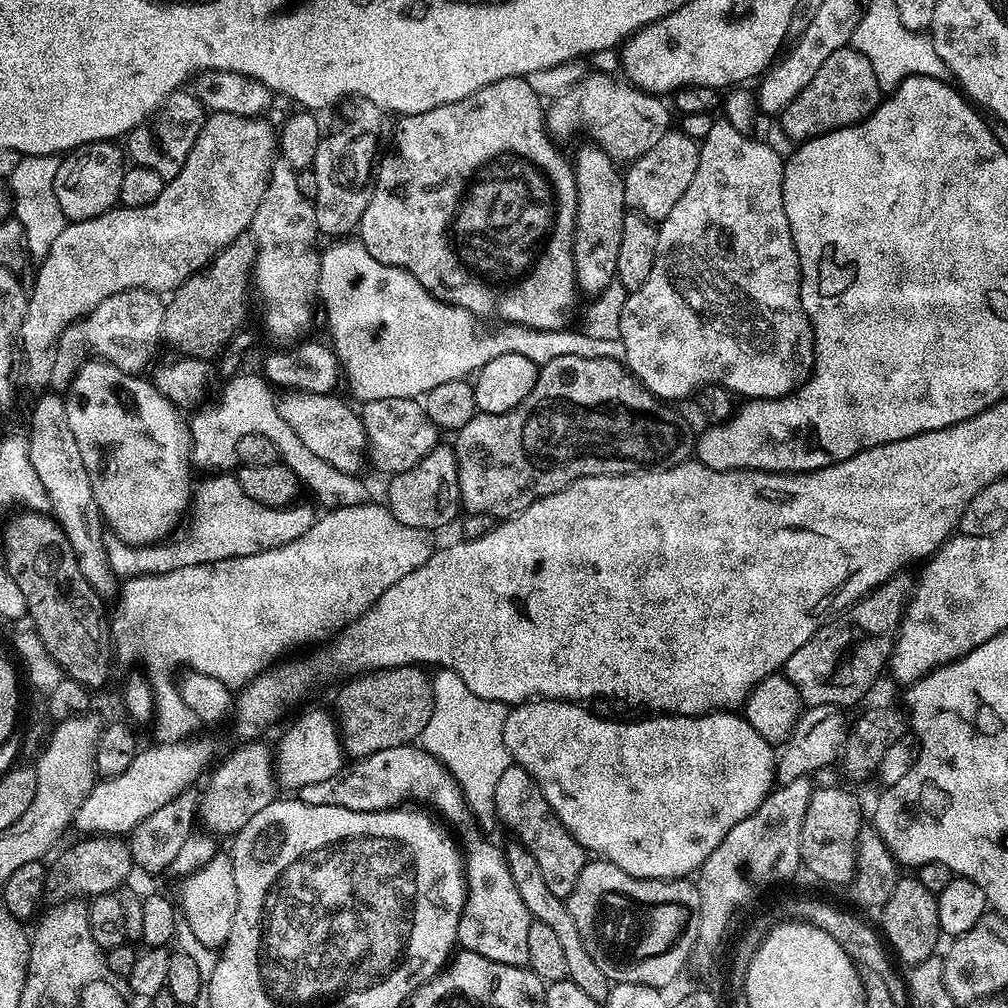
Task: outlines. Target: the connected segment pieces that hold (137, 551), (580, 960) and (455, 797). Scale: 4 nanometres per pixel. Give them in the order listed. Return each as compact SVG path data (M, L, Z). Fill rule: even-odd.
M212 474L209 480L195 485L190 515L183 525L184 532L177 531L171 537L172 544L128 544L112 538L107 541L108 567L120 578L130 576L157 576L170 574L170 570L182 570L182 566L202 566L222 562L226 558L242 558L264 550L274 550L302 538L316 521L318 512L311 503L292 502L280 508L271 508L262 502L254 502L242 490L232 474Z
M512 842L509 848L505 847L503 853L510 868L510 878L514 878L514 886L517 888L522 902L526 902L526 910L530 910L533 920L550 926L550 930L554 930L554 935L559 939L566 957L568 979L574 982L574 986L578 986L578 990L590 994L590 998L601 1002L607 1000L610 982L606 978L606 974L602 974L602 970L598 970L594 958L590 958L590 953L586 951L586 946L582 942L582 934L578 934L578 926L574 926L574 918L570 914L567 903L546 886L546 881L542 878L542 870L538 867L534 854L530 854L530 850L526 850L526 846L522 846L518 842Z
M412 744L394 746L390 750L378 750L378 754L359 757L341 768L334 778L310 782L298 790L298 799L302 804L338 806L359 812L384 812L401 805L410 796L433 804L441 812L441 817L446 816L456 824L469 823L468 803L464 801L458 782L429 752Z

